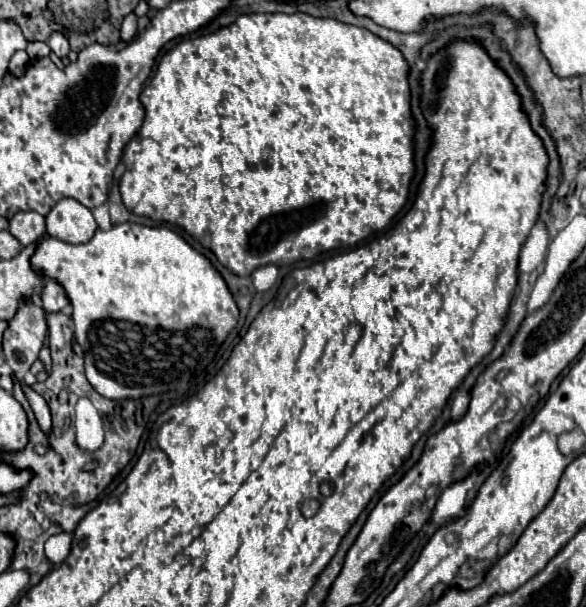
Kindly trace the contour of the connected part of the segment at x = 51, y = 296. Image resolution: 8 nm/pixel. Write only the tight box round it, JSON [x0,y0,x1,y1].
[42,279,68,311]

